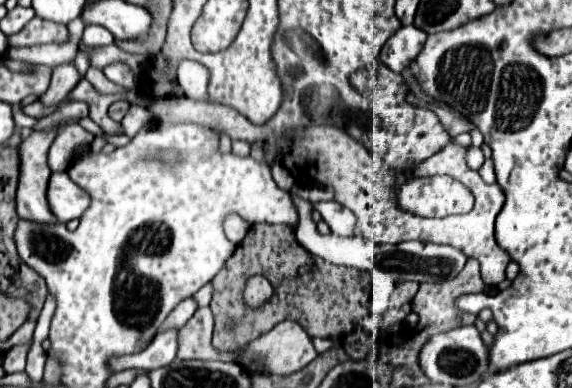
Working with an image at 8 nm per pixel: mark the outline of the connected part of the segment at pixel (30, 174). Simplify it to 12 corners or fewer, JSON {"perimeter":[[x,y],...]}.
{"perimeter":[[53,134],[19,144],[17,216],[57,222],[47,206]]}

